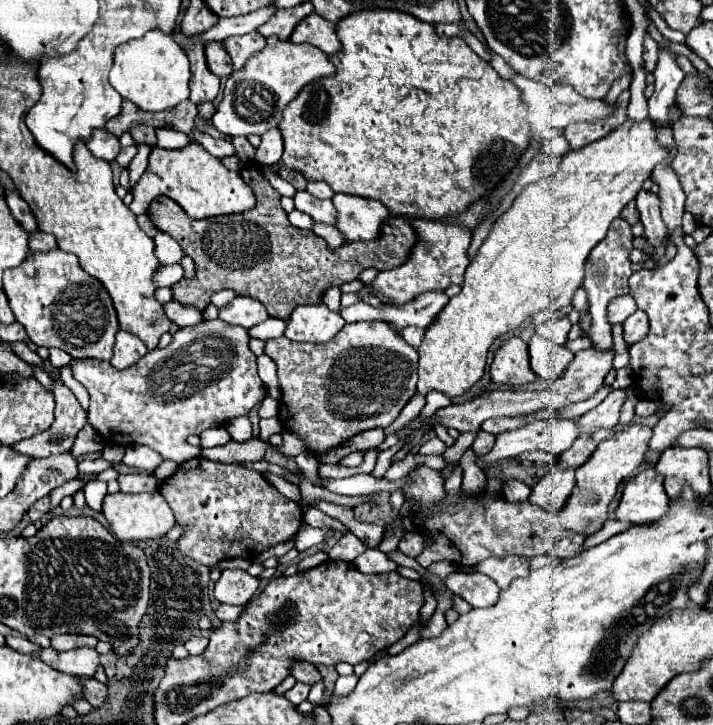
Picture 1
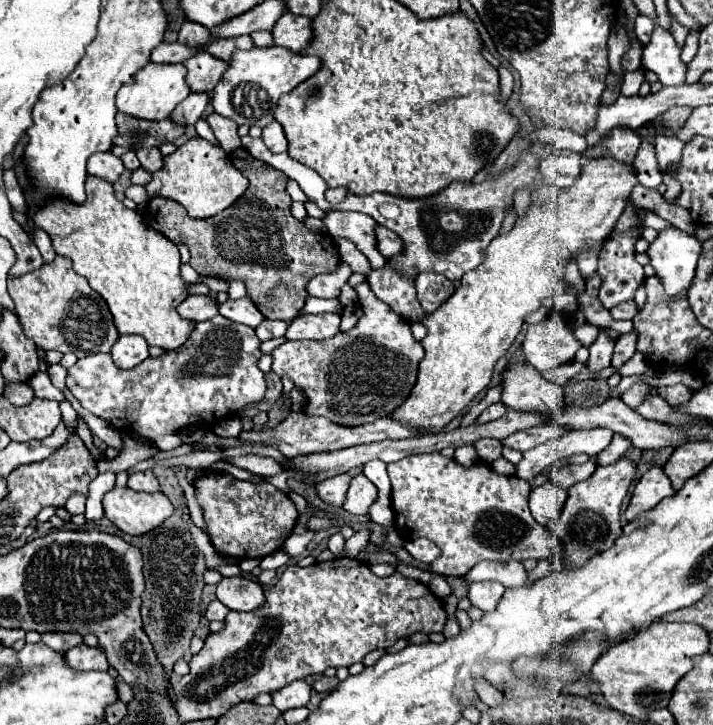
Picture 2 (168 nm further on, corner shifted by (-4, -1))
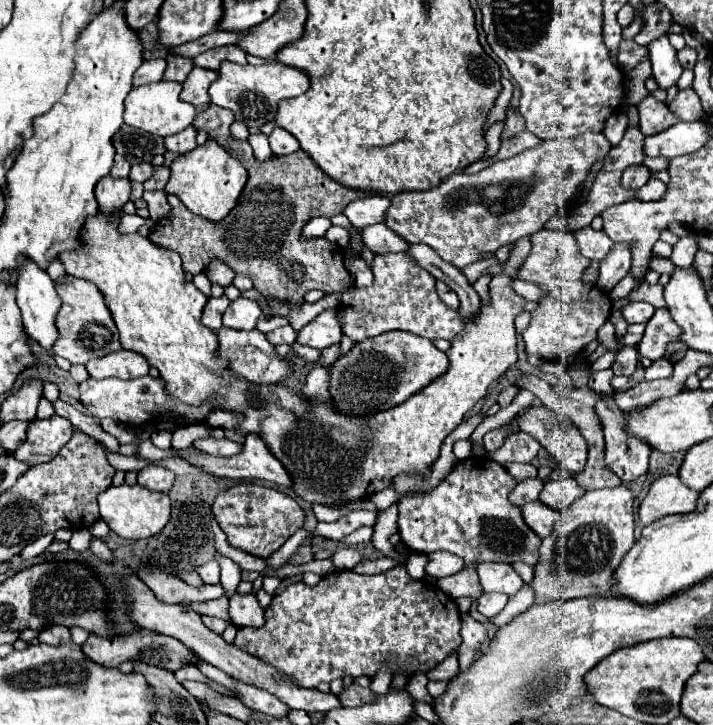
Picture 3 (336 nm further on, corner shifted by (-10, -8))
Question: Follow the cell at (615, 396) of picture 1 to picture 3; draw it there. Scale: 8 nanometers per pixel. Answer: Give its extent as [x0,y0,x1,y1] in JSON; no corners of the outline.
[510,478,542,506]

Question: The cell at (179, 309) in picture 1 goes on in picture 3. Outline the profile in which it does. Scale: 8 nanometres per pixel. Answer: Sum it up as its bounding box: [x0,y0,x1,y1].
[202,296,230,330]

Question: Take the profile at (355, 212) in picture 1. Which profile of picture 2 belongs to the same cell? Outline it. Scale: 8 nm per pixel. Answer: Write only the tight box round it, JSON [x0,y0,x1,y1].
[378,225,404,259]

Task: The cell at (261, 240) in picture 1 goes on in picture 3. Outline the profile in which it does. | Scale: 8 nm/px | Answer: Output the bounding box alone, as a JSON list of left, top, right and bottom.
[150,104,368,306]

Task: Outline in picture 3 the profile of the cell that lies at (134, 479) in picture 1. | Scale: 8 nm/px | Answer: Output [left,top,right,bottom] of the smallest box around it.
[138,466,174,492]

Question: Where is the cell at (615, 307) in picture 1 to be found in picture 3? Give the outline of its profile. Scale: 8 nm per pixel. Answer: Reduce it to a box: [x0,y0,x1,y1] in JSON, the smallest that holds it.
[622,302,654,324]

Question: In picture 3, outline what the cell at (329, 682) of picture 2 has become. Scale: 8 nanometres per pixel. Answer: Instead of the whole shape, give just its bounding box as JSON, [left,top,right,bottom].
[338,684,374,706]

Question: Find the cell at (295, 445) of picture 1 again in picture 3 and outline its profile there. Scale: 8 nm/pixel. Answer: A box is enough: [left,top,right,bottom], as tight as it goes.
[194,438,244,456]

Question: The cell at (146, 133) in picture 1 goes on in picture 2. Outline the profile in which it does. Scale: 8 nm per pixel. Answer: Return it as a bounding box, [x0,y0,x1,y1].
[136,147,164,173]

